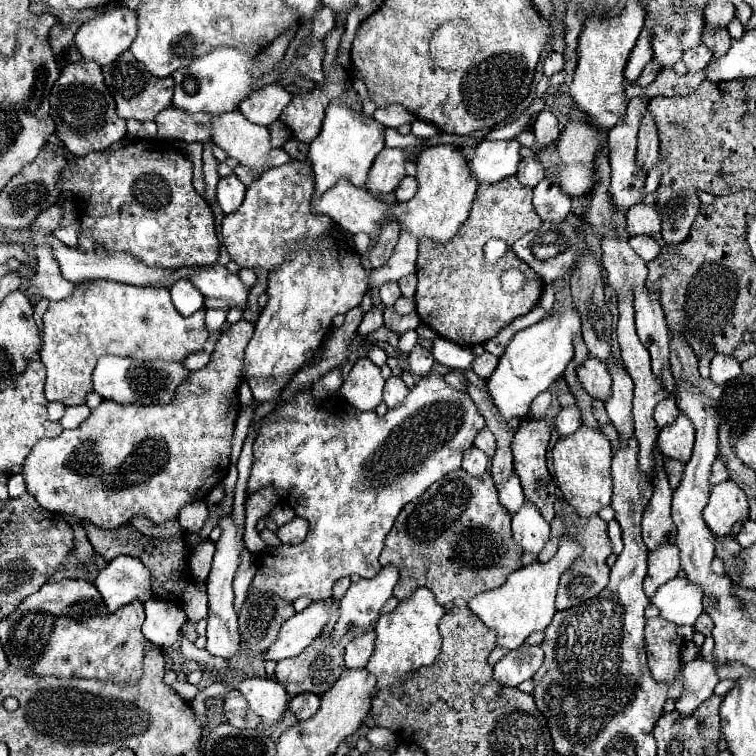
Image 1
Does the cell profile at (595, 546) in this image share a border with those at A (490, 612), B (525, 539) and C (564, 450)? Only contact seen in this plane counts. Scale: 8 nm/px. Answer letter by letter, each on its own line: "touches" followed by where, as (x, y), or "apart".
A: touches (570, 564)
B: touches (547, 539)
C: touches (575, 509)

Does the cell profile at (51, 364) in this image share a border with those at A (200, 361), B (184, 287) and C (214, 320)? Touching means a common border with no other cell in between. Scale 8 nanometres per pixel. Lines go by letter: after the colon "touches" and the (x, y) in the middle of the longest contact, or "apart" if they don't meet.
A: touches (195, 350)
B: touches (178, 311)
C: touches (205, 324)

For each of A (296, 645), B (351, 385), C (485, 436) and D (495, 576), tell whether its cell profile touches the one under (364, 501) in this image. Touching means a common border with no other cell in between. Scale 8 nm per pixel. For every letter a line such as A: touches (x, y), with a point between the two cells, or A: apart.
A: touches (324, 599)
B: touches (352, 405)
C: touches (477, 433)
D: touches (405, 505)

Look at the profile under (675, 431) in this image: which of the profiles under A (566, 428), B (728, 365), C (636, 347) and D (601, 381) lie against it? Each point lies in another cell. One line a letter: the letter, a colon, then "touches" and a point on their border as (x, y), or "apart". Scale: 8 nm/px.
A: apart
B: apart
C: touches (657, 437)
D: apart

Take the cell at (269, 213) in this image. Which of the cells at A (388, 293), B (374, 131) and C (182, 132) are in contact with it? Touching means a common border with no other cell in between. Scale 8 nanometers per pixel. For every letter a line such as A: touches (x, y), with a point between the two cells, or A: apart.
A: apart
B: touches (312, 177)
C: apart

